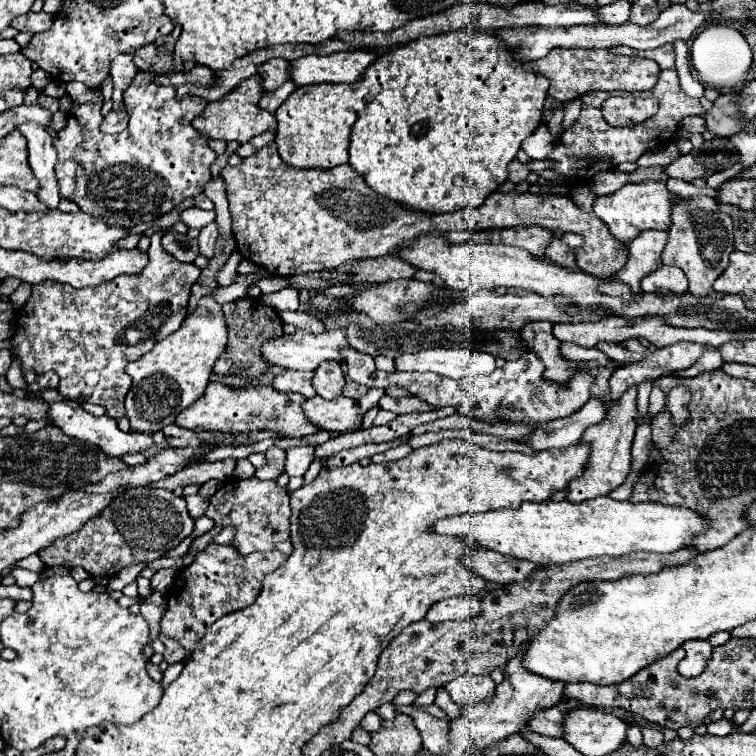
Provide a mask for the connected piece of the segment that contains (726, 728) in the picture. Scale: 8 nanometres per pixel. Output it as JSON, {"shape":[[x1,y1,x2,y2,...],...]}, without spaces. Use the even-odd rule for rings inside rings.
{"shape":[[722,718,718,721,711,722,707,726,707,731,711,735,725,737,732,732,732,726,729,720],[709,731,712,733,710,733]]}

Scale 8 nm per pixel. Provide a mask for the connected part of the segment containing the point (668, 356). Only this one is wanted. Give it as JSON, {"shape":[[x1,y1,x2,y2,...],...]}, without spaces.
{"shape":[[673,343,663,349,657,349,647,359,617,367,609,379,611,401,615,403,629,387,637,387,645,381,655,381,661,375,669,375,679,369,691,367,703,353,699,343]]}

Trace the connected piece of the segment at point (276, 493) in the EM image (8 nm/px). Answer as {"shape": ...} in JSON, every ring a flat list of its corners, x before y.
{"shape":[[257,477,251,479,227,479,221,483,219,491,211,497,209,509,205,513,217,525,235,525,237,535,233,539,235,549,241,555,253,551,281,551,291,555,293,545,289,541,289,491,279,487,277,481,261,481]]}

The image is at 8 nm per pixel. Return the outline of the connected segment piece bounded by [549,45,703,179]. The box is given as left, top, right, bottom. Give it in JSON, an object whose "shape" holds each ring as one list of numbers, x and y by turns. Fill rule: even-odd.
{"shape":[[663,45,653,51,635,51,631,47,615,47,613,51,621,53,621,55,637,55,637,57,655,59,659,63,659,67,661,67,659,81,651,89,651,95,655,95,659,99,659,111,643,123,637,123,631,127,611,127,601,115,601,105,607,97,605,91,591,91,591,93,583,95,581,97,583,109,581,109,579,119,573,123,573,127,569,127,557,139,555,149,549,155,549,159,557,161,557,165,553,169,561,175,567,175,573,179,579,179,579,175,581,175,581,179,591,179,595,173,615,169,623,161,637,161,645,151,669,143,675,137,675,133,679,129,679,121,685,115,703,115,703,107,701,107,699,99,687,97,679,87,679,77,675,71,675,53,673,53,671,45]]}

